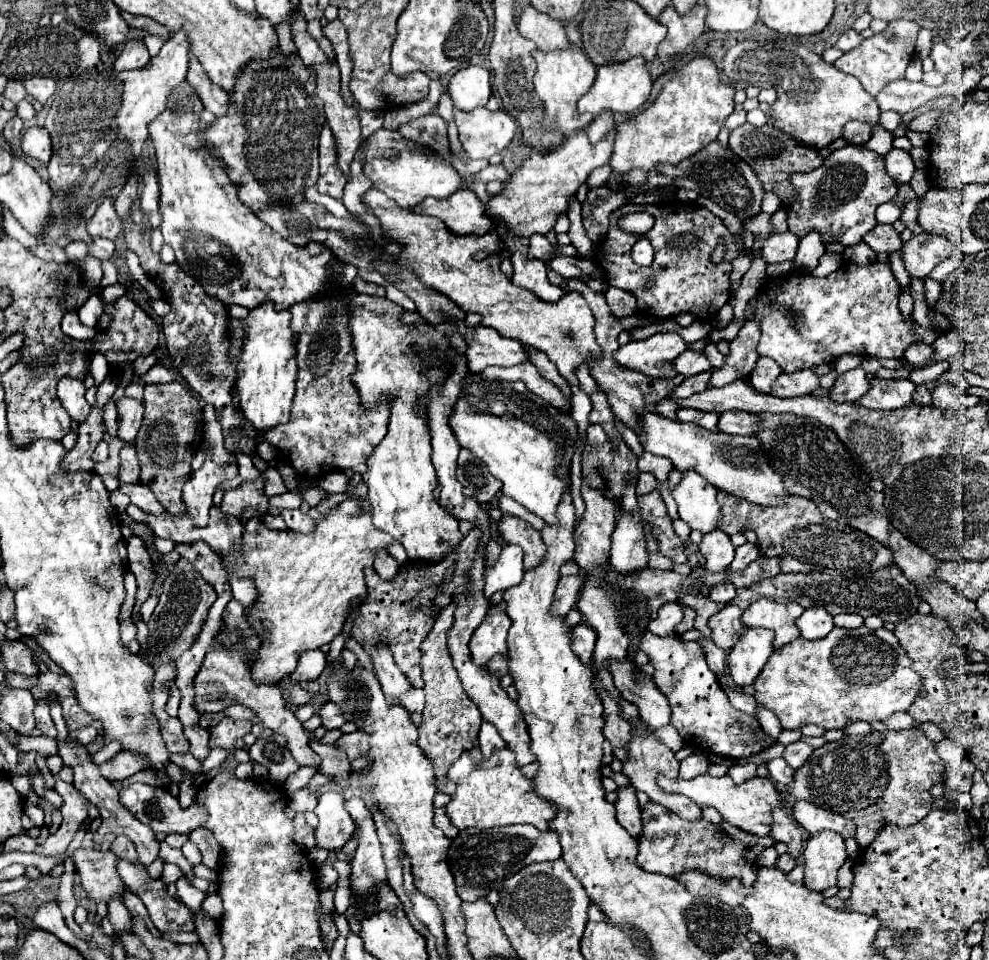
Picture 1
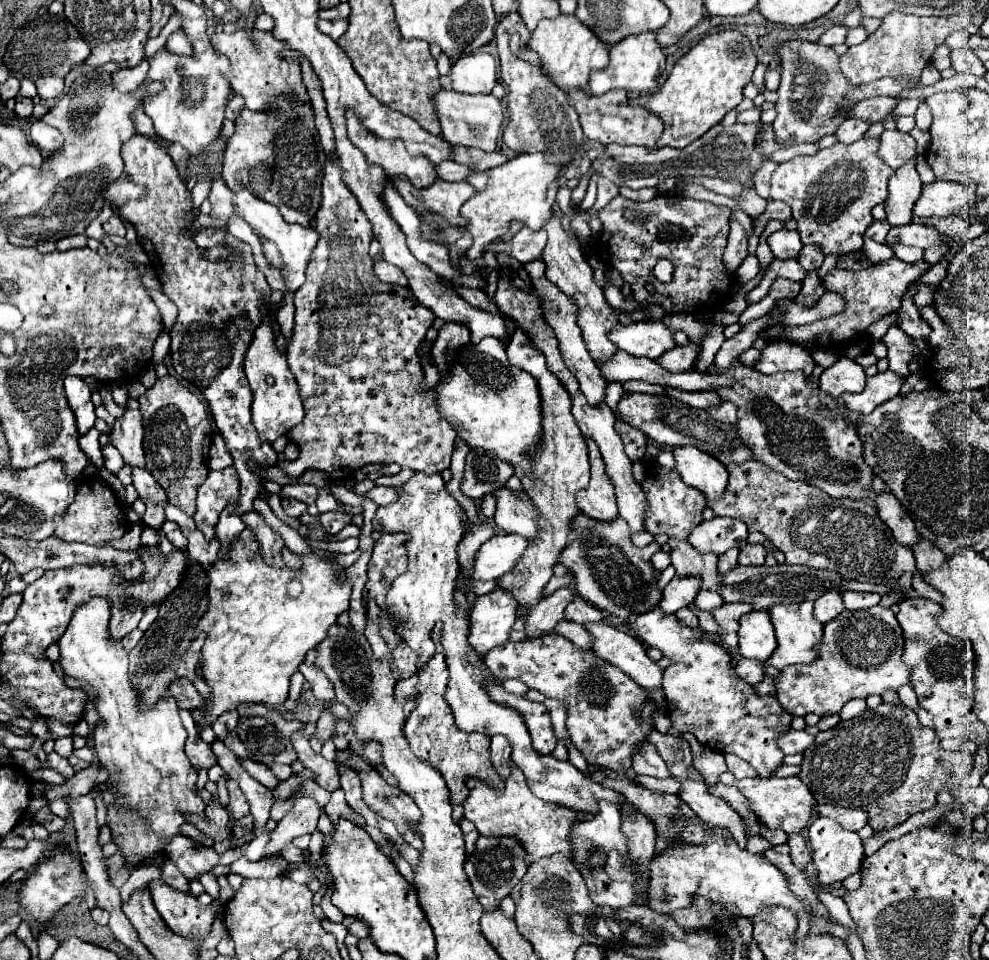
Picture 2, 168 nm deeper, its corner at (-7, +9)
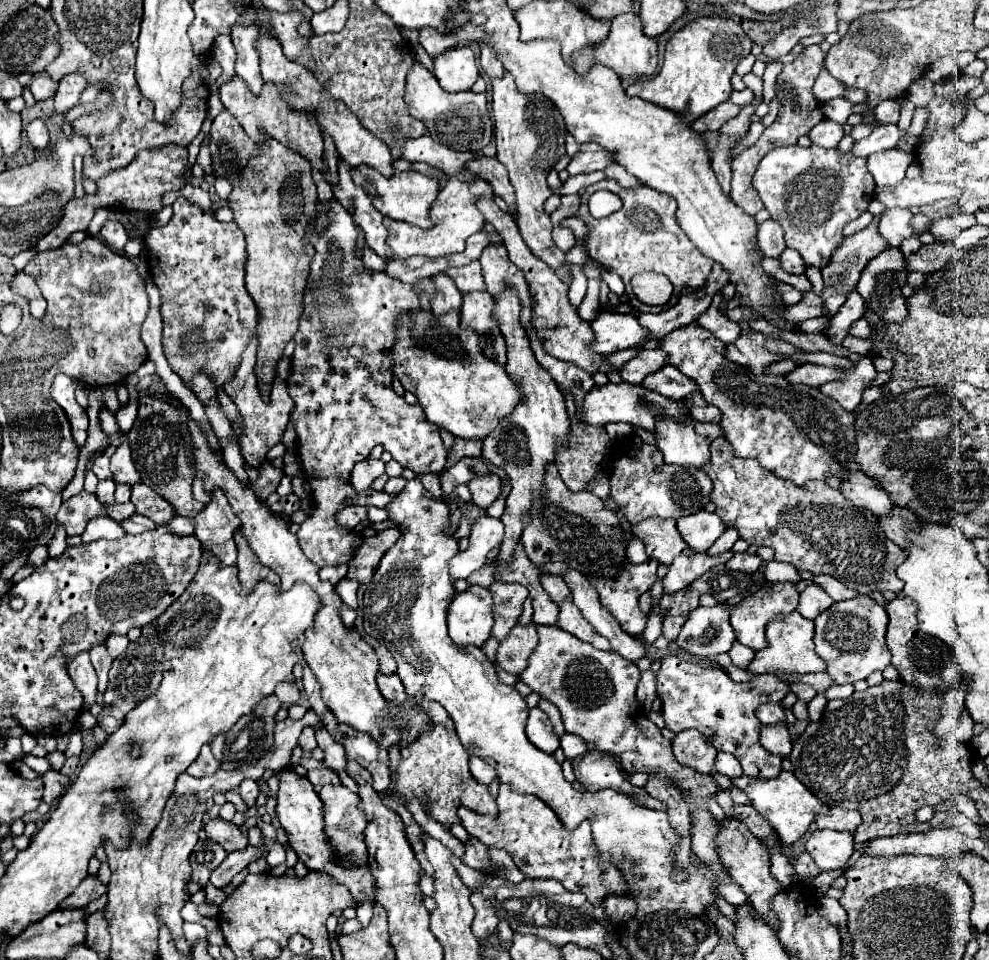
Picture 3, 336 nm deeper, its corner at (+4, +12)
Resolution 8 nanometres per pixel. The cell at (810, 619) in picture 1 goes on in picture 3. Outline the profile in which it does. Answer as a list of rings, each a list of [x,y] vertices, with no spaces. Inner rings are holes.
[[[811,584],[811,586],[807,586],[801,592],[801,600],[799,600],[797,612],[801,612],[803,618],[815,620],[817,614],[821,614],[823,610],[827,610],[831,604],[833,604],[833,598],[825,590],[821,590],[819,586]]]

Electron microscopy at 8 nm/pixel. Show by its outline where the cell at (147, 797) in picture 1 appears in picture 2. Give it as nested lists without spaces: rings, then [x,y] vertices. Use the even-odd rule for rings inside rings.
[[[212,797],[210,803],[206,803],[204,817],[198,817],[198,815],[184,815],[184,817],[188,823],[198,827],[202,833],[212,837],[214,841],[222,841],[222,839],[230,837],[230,827],[228,827],[230,815],[228,815],[226,807],[218,803],[216,797]]]

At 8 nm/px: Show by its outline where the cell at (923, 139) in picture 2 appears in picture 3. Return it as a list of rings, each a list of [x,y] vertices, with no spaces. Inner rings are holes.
[[[917,108],[917,110],[915,110],[915,116],[913,116],[913,122],[911,122],[911,128],[909,128],[909,132],[913,132],[913,134],[919,134],[919,132],[923,132],[925,118],[927,118],[927,110],[925,110],[925,108]]]

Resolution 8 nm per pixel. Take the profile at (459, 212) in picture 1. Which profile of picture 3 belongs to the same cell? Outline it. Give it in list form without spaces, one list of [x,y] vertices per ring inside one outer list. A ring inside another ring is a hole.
[[[369,166],[351,168],[351,178],[353,178],[353,182],[357,182],[357,186],[365,186],[367,194],[373,194],[373,206],[377,206],[377,210],[381,210],[381,214],[387,214],[393,220],[409,222],[409,224],[415,224],[421,228],[433,226],[433,222],[429,218],[429,208],[441,190],[437,180],[433,180],[425,174],[413,172],[413,170],[397,172],[397,178],[385,178],[383,174],[379,174],[377,170],[373,170]]]

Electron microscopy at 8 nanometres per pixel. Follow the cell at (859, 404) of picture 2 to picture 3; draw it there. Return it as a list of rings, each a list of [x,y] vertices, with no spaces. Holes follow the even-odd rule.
[[[861,356],[853,368],[843,370],[845,378],[837,382],[827,382],[819,386],[819,392],[833,398],[843,410],[853,412],[859,402],[861,394],[865,390],[865,384],[877,376],[877,370],[873,366],[873,360],[869,356]]]

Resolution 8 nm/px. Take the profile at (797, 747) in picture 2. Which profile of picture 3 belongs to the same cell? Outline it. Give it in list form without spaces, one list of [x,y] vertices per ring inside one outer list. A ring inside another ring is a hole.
[[[767,702],[765,706],[757,708],[757,718],[761,724],[779,724],[785,722],[785,712],[781,702]]]

